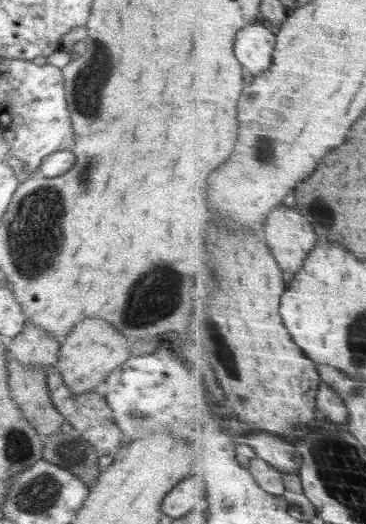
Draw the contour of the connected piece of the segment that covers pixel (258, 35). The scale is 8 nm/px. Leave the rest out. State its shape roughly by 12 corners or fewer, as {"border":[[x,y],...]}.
{"border":[[260,21],[242,29],[241,63],[255,76],[269,72],[277,35]]}

